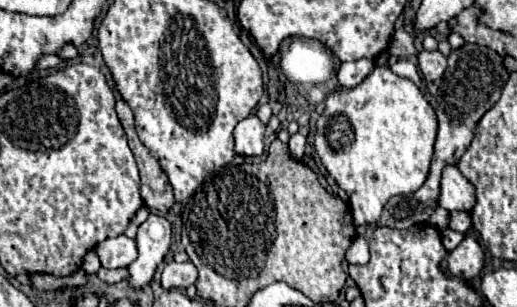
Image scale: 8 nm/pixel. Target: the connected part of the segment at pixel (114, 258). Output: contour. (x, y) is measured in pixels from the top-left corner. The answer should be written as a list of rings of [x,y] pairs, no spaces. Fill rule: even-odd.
[[[128,236],[106,238],[96,246],[96,254],[104,268],[126,268],[136,260],[136,244]]]

